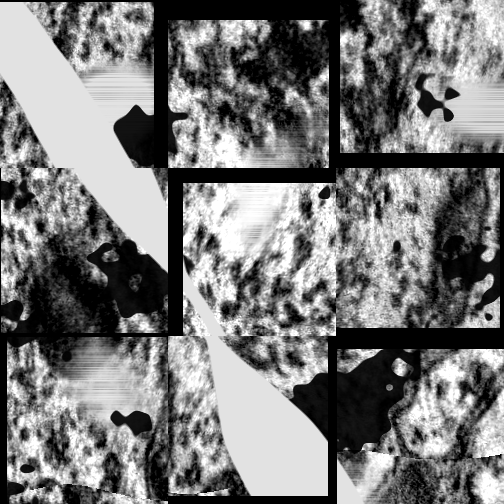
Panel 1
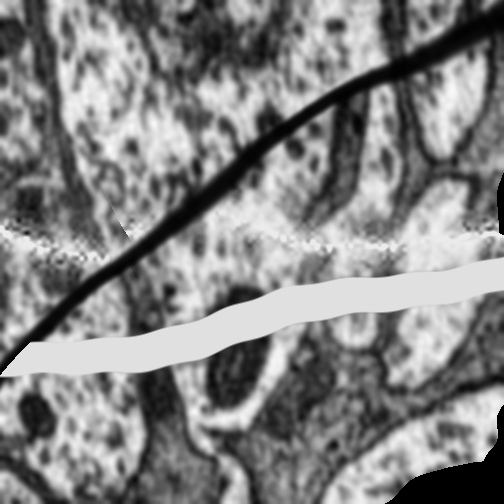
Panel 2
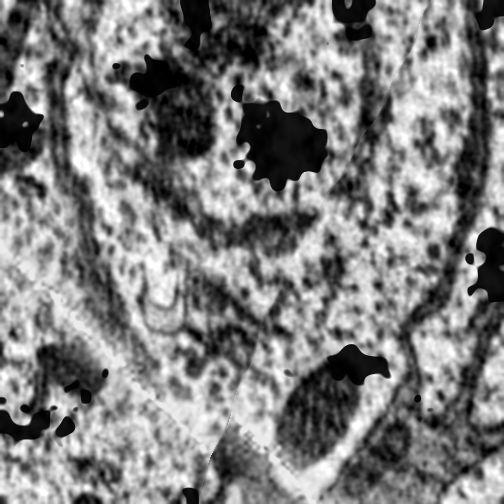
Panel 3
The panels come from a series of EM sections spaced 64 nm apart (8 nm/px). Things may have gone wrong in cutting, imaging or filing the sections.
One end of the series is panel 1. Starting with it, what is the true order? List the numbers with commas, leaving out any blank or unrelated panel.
1, 2, 3

